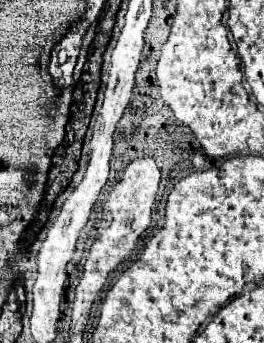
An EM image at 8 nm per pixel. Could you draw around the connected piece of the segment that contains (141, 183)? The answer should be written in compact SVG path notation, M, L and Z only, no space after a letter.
M137 158L125 168L123 178L109 192L109 198L107 198L105 206L111 214L111 224L93 242L93 246L89 250L89 256L87 256L87 262L85 262L83 278L77 286L77 290L75 290L73 310L81 310L81 316L87 316L87 312L91 310L95 298L99 296L109 272L113 272L117 268L117 264L121 264L133 252L133 248L137 246L139 236L149 228L151 208L155 204L157 190L159 190L159 168L157 168L155 160L153 158Z

